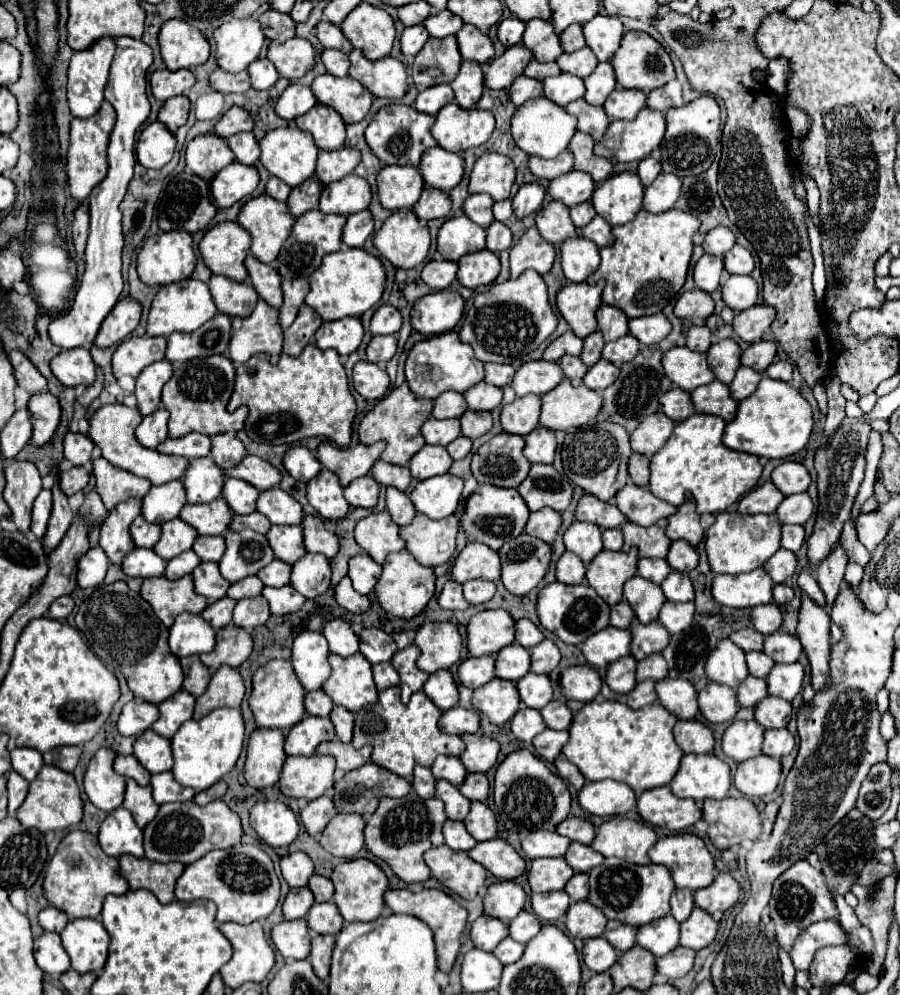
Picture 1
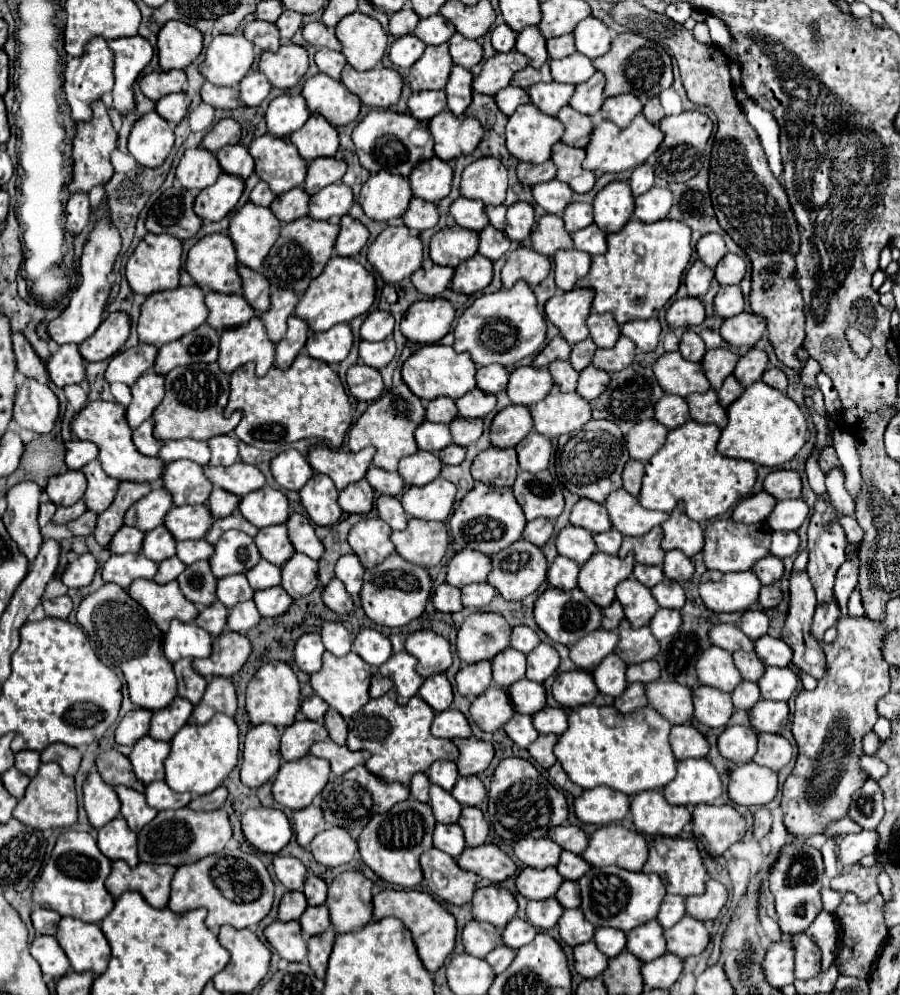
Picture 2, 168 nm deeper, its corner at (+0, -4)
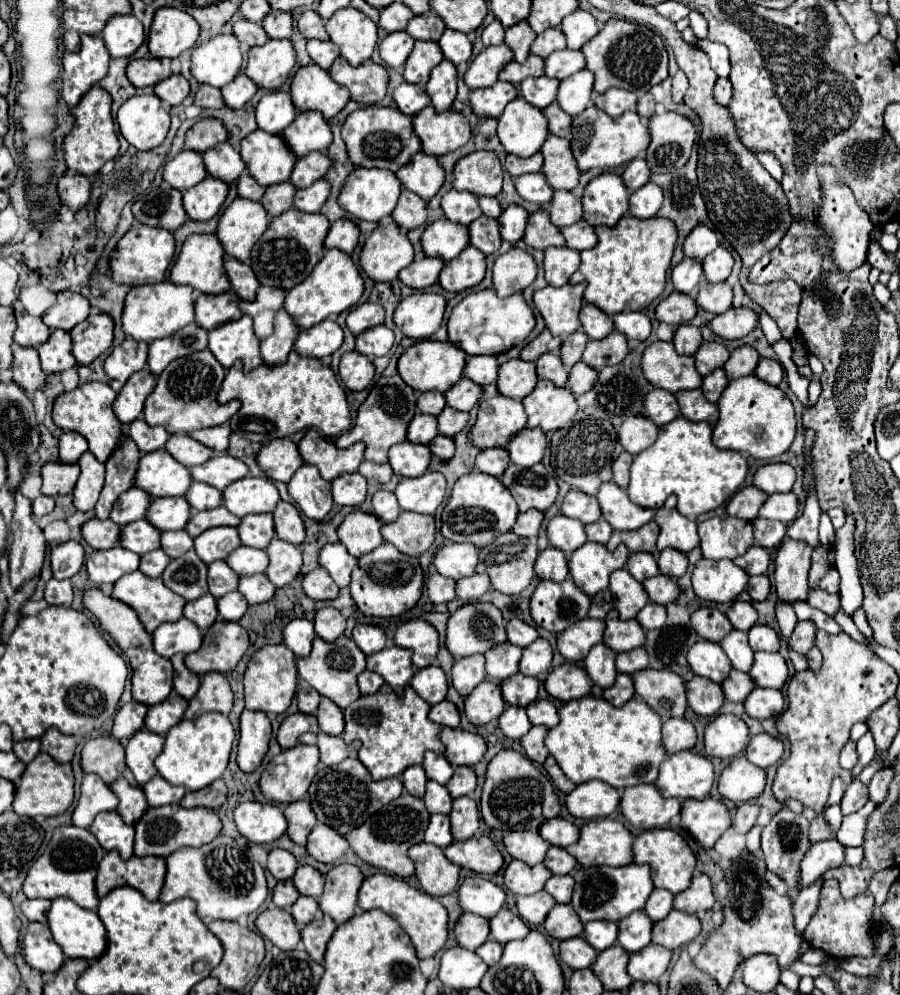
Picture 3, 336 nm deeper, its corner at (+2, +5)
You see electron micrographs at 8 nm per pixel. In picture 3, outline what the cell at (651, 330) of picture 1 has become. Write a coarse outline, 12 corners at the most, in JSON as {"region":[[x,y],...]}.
{"region":[[644,312],[614,316],[618,332],[628,340],[648,340],[650,318]]}

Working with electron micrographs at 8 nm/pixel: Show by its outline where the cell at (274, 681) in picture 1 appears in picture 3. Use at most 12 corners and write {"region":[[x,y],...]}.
{"region":[[260,648],[244,672],[248,710],[282,714],[296,692],[294,654]]}

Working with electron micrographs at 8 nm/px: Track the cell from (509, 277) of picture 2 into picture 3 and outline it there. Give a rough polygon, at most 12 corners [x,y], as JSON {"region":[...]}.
{"region":[[512,246],[494,264],[494,288],[506,298],[538,274],[534,256]]}

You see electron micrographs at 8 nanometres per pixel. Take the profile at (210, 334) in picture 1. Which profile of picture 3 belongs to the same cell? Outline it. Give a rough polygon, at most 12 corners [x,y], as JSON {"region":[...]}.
{"region":[[192,322],[150,342],[148,370],[206,350],[208,332]]}

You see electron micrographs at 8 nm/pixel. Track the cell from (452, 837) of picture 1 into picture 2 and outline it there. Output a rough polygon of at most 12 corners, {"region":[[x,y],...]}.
{"region":[[458,825],[434,829],[434,847],[456,859],[466,849]]}

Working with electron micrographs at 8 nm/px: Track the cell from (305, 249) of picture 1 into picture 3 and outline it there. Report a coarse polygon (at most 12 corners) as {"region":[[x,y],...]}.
{"region":[[296,208],[252,248],[260,284],[300,284],[324,256],[330,222]]}

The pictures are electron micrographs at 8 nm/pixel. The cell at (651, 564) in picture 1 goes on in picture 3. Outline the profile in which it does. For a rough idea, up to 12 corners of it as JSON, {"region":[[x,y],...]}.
{"region":[[648,552],[630,554],[626,568],[638,582],[658,574]]}

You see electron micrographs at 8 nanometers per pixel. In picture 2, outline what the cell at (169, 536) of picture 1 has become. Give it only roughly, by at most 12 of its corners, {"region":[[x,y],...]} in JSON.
{"region":[[164,525],[144,535],[142,555],[154,563],[176,555]]}

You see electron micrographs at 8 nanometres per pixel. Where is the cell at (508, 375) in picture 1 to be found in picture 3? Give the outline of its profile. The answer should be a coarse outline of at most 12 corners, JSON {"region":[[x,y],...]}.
{"region":[[468,356],[464,374],[480,386],[496,382],[496,356]]}

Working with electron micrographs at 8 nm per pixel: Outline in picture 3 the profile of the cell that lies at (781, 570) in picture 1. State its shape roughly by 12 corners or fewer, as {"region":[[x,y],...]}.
{"region":[[754,544],[734,560],[746,574],[764,574],[770,566],[770,552]]}

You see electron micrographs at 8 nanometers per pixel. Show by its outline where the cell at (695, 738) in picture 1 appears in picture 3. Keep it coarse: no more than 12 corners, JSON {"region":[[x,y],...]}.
{"region":[[668,718],[662,742],[668,754],[690,750],[696,728],[686,718]]}

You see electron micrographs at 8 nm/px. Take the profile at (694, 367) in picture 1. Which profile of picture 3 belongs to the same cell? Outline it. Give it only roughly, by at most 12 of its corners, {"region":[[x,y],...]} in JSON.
{"region":[[652,342],[642,356],[650,384],[668,392],[702,386],[694,356],[672,342]]}

